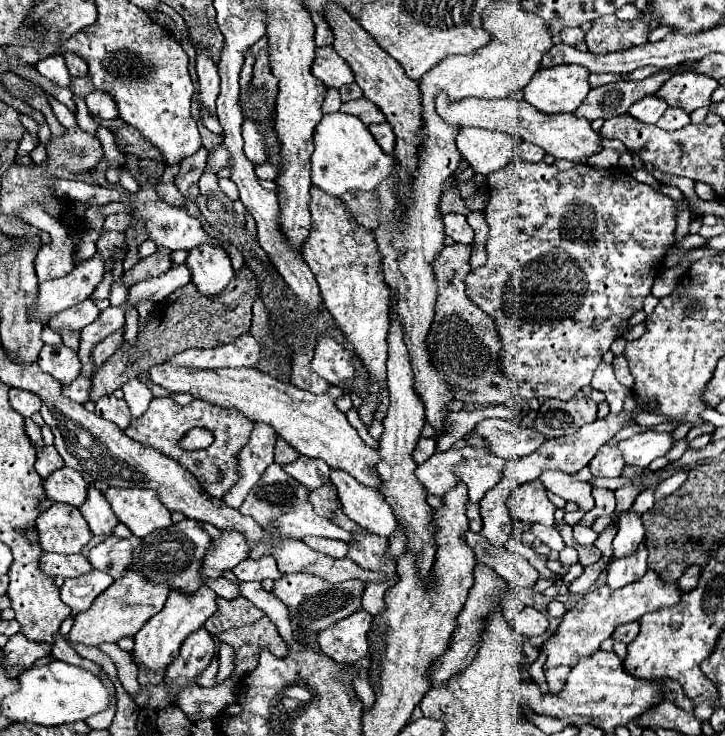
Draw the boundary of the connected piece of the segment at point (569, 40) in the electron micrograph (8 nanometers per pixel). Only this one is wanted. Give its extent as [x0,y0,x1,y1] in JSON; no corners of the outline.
[561,27,585,45]

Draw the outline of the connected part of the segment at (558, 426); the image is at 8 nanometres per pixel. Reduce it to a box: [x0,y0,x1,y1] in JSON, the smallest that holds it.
[533,397,597,439]

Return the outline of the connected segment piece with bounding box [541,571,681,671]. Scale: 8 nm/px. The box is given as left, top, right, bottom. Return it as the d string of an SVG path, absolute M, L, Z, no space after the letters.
M647 571L637 583L625 585L617 591L611 591L607 585L599 587L599 591L591 591L585 597L577 601L577 605L565 613L563 621L555 629L555 633L543 643L541 651L547 653L547 661L543 665L543 671L549 671L553 667L573 667L581 655L591 655L599 649L599 645L611 637L617 625L631 623L641 619L645 613L673 607L679 603L679 587L677 585L665 585L659 581L659 575L653 571Z

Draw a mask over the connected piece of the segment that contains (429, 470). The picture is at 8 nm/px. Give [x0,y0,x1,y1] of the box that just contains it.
[415,447,507,503]

